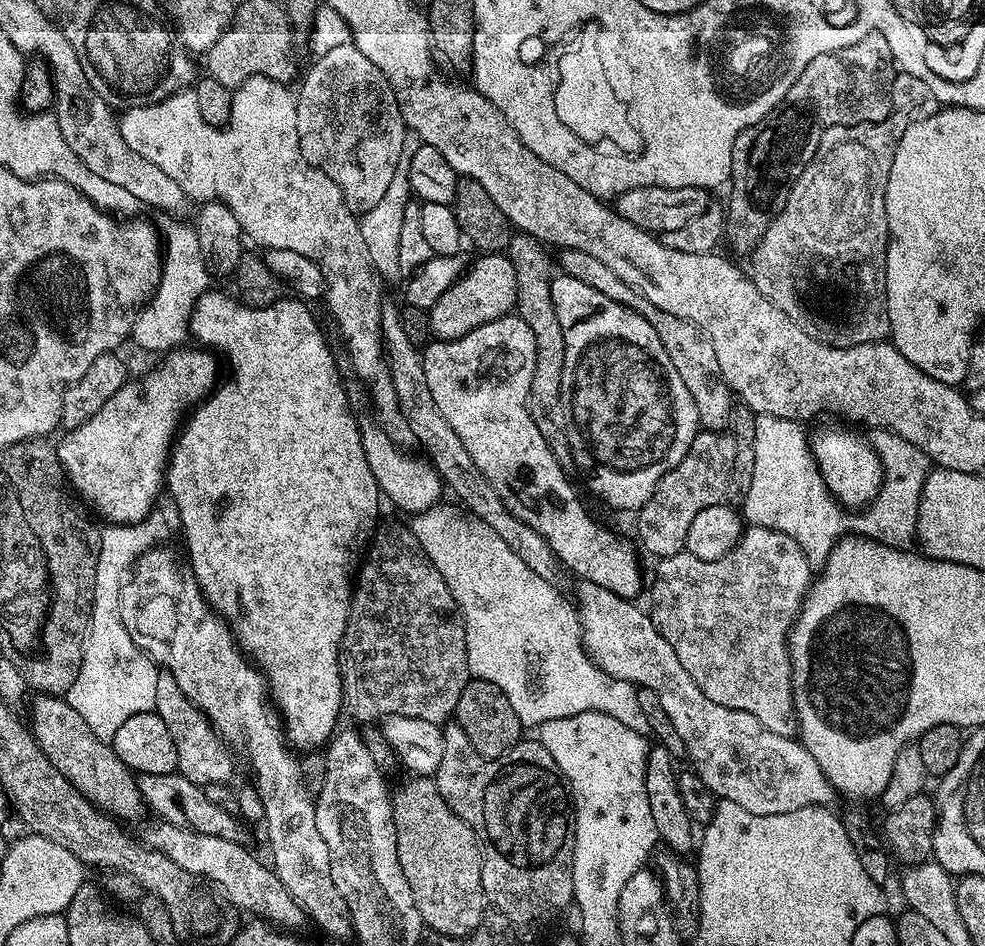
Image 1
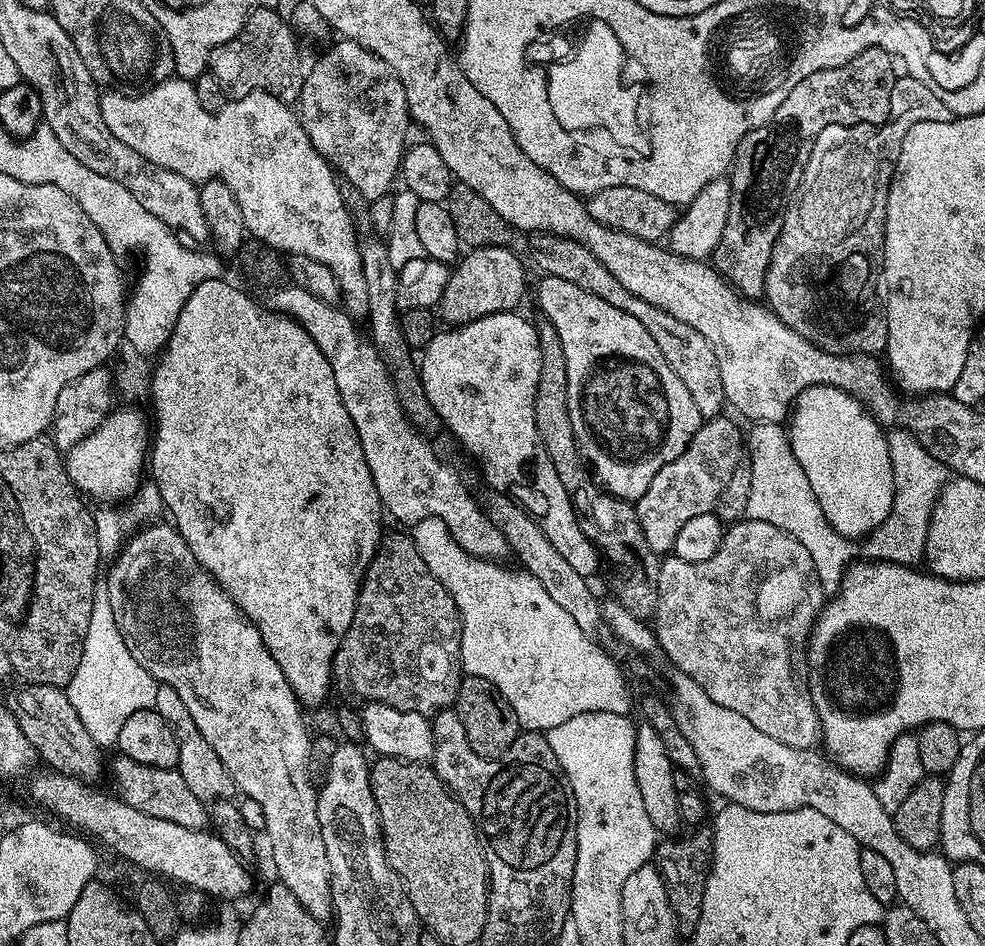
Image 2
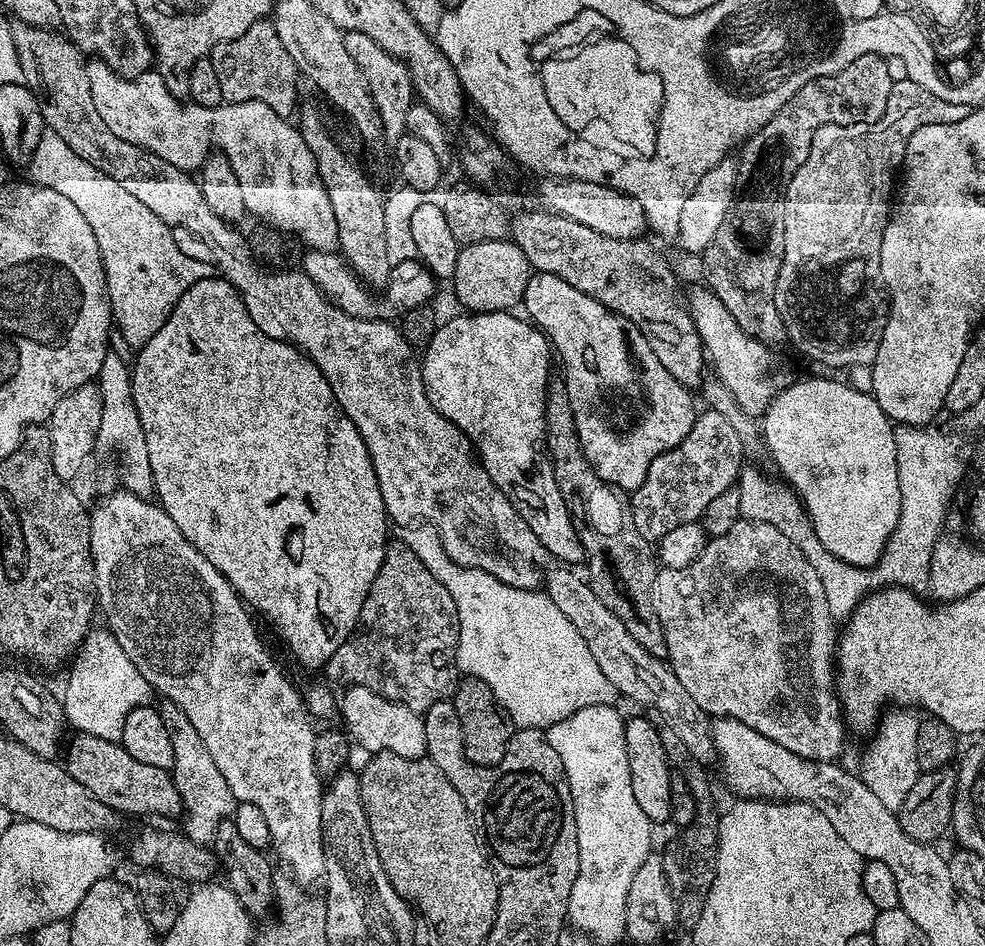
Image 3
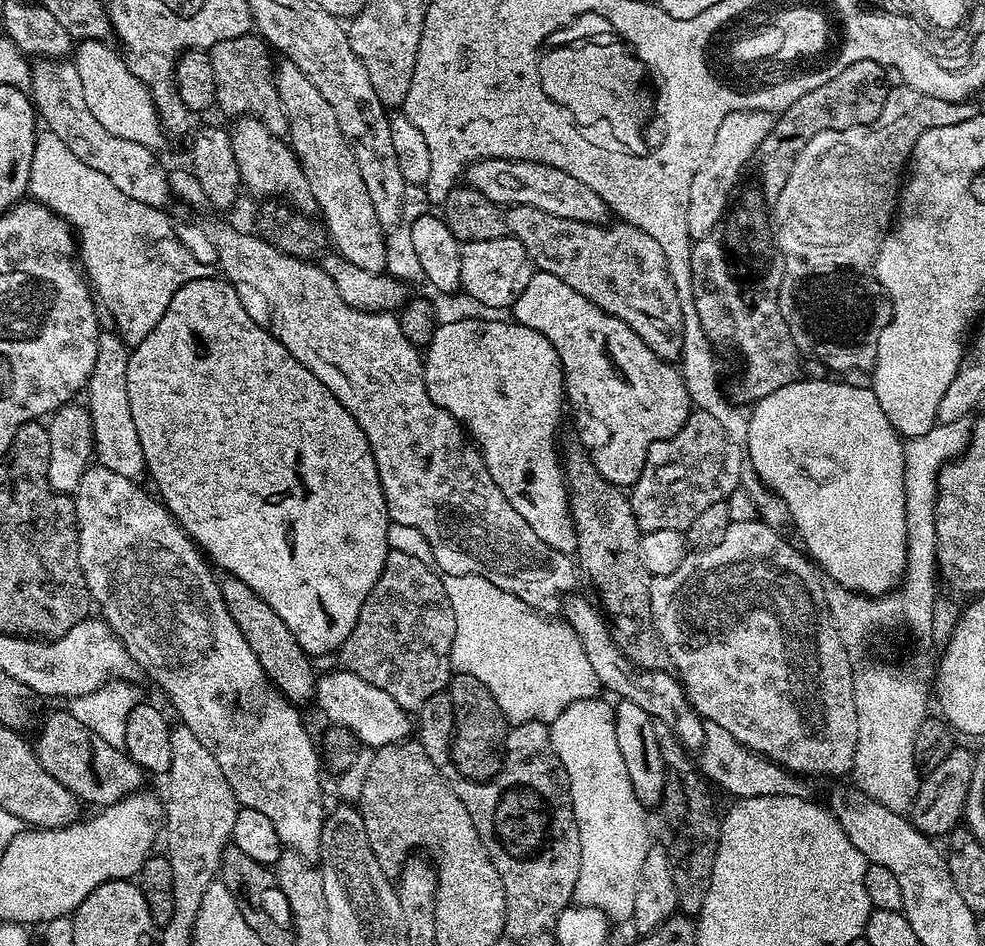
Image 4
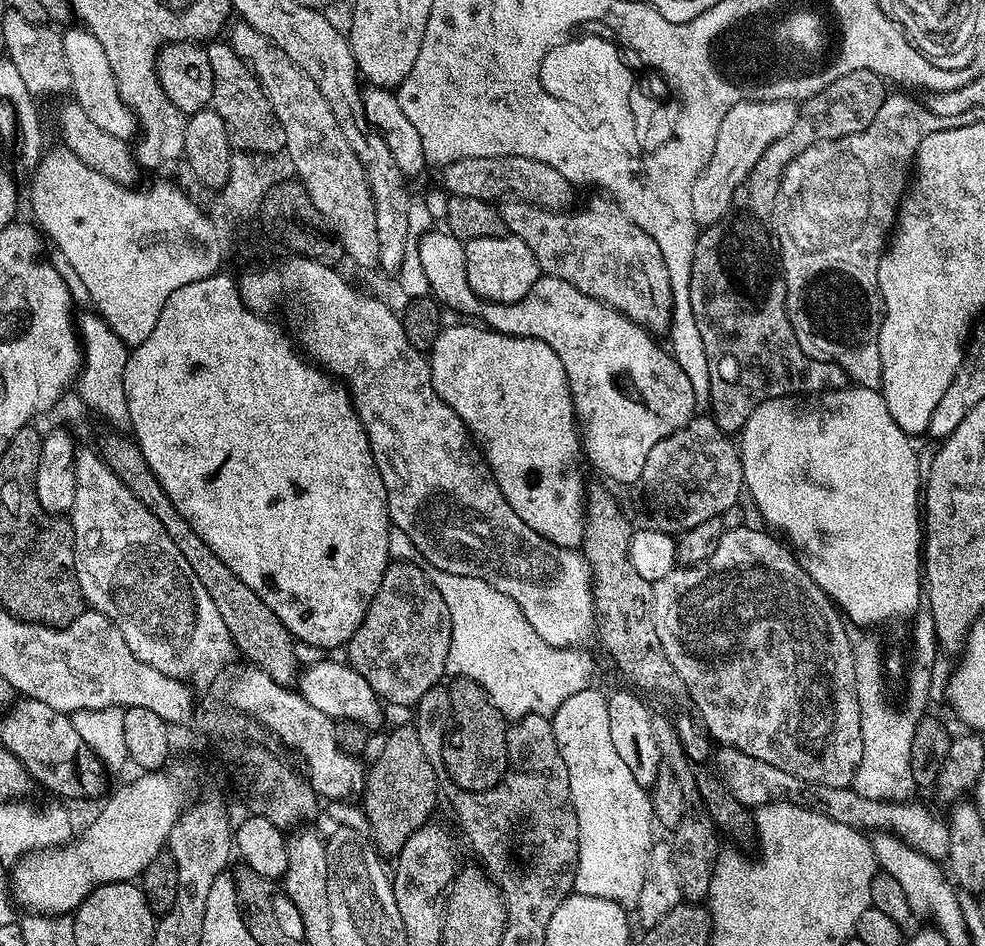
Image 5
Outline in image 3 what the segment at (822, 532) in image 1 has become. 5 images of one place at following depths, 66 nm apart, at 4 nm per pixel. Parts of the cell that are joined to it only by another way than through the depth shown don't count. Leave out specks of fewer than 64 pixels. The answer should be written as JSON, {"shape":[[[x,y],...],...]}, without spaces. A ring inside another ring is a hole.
{"shape":[[[745,467],[741,471],[738,477],[741,517],[745,520],[766,522],[770,526],[782,530],[782,534],[786,534],[786,538],[790,538],[790,542],[794,542],[794,546],[798,546],[802,550],[802,554],[806,554],[810,566],[814,566],[814,570],[818,570],[818,578],[822,578],[822,590],[826,590],[830,608],[836,608],[836,612],[846,612],[851,616],[857,606],[854,565],[839,560],[833,552],[826,550],[826,546],[822,546],[822,542],[818,540],[818,534],[814,534],[814,526],[810,522],[808,513],[804,511],[804,504],[796,489],[779,479],[776,480],[763,476],[756,468]]]}

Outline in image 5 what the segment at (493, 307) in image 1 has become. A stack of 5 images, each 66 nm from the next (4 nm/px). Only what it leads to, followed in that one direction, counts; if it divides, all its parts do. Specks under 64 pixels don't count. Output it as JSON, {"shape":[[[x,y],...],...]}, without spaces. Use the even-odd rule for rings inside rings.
{"shape":[[[511,234],[498,238],[474,238],[465,243],[464,253],[470,290],[489,304],[509,304],[518,302],[518,298],[526,298],[526,294],[530,294],[530,286],[534,286],[542,275],[534,250],[530,250],[522,238]]]}

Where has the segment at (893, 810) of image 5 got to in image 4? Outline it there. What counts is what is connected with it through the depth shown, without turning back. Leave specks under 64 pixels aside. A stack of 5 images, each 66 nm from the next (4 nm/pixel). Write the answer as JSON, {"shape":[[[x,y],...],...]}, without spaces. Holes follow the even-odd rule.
{"shape":[[[704,720],[702,726],[704,727],[704,741],[700,744],[698,767],[703,772],[704,779],[715,785],[717,789],[718,787],[725,788],[732,798],[742,800],[759,796],[805,795],[806,790],[803,784],[805,781],[799,775],[789,772],[775,760],[770,760],[745,748],[732,737],[730,730],[722,730],[722,726],[709,720]]]}

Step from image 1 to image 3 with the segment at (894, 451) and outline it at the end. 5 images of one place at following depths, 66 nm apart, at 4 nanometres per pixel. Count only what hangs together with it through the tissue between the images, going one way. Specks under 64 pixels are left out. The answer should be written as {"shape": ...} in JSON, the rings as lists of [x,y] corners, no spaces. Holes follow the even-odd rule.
{"shape":[[[901,424],[894,431],[894,446],[896,447],[896,461],[898,462],[898,490],[902,490],[902,510],[898,514],[898,526],[890,534],[884,547],[884,553],[875,561],[879,572],[887,575],[894,567],[894,574],[899,580],[901,588],[911,588],[917,594],[929,591],[930,558],[934,558],[934,546],[940,540],[944,529],[944,519],[948,516],[948,503],[964,476],[964,460],[960,455],[964,452],[964,440],[960,436],[943,436],[940,432],[928,432],[927,427],[912,428],[908,424]]]}

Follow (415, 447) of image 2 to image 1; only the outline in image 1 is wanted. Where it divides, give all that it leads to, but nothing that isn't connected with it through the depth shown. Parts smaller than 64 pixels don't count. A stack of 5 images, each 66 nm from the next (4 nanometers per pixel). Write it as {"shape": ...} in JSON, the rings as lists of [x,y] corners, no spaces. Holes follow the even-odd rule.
{"shape":[[[371,423],[360,424],[362,450],[366,450],[366,462],[370,462],[370,470],[374,474],[383,499],[387,503],[389,500],[394,507],[401,508],[402,511],[408,512],[407,514],[415,514],[441,503],[443,496],[440,495],[445,495],[446,485],[436,469],[428,463],[427,459],[419,455],[411,456],[408,450],[385,434],[379,423]]]}

